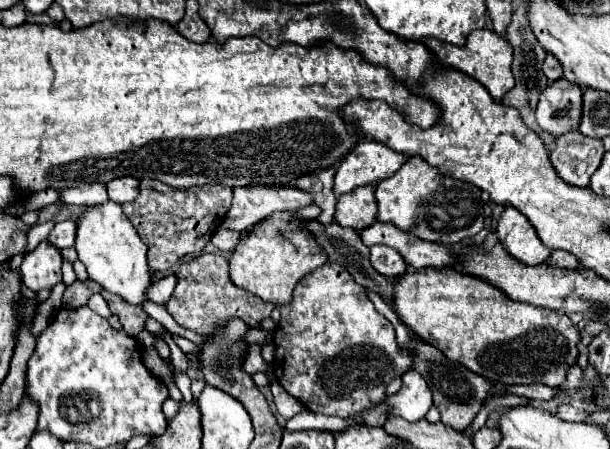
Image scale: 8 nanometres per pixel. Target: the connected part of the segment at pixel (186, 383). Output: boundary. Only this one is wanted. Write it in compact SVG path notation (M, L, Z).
M174 374L174 381L183 395L185 404L191 405L194 402L194 398L190 390L190 378L187 376L187 374Z

